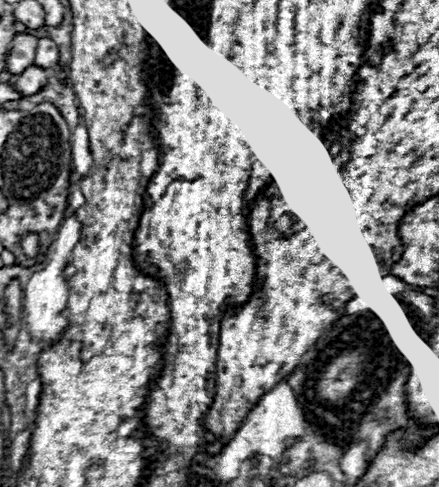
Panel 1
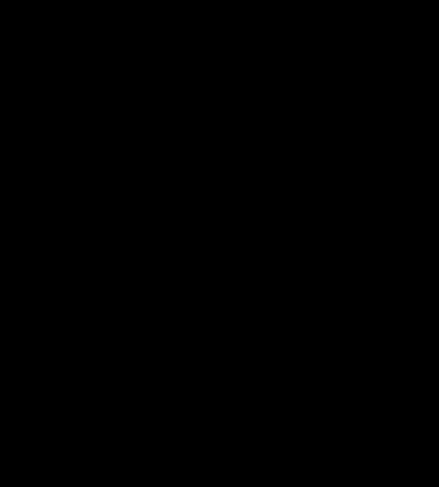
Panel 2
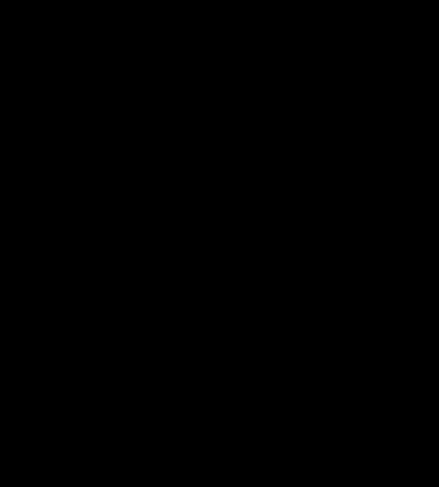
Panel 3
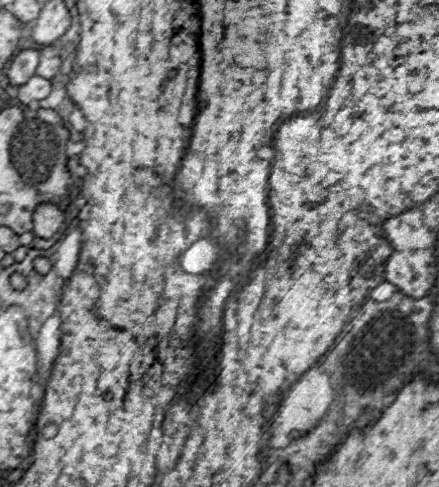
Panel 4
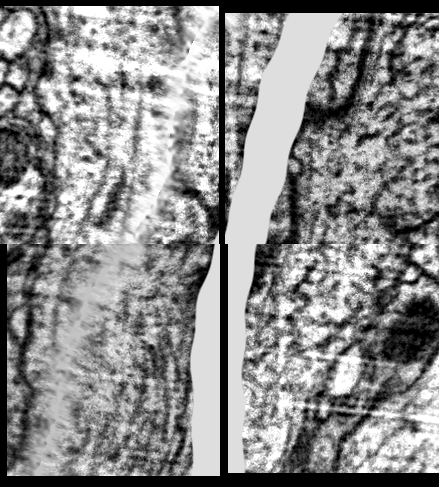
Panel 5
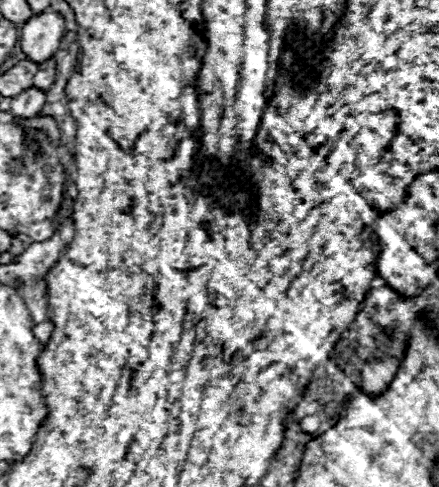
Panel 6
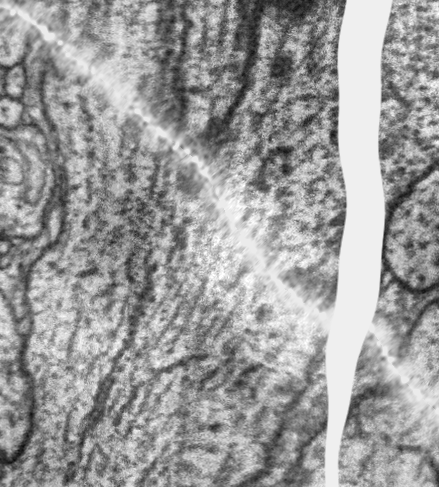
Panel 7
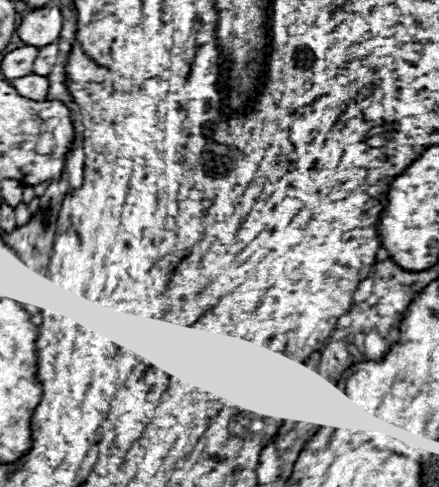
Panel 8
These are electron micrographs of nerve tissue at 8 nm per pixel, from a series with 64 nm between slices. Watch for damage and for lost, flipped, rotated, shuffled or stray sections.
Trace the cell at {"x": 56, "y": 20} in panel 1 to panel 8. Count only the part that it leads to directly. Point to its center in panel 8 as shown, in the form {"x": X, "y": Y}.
{"x": 42, "y": 26}

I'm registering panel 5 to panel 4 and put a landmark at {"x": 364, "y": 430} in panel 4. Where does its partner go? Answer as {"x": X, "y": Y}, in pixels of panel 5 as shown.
{"x": 391, "y": 414}

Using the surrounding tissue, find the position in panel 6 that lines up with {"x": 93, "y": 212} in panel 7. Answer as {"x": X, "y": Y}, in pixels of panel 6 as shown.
{"x": 103, "y": 208}

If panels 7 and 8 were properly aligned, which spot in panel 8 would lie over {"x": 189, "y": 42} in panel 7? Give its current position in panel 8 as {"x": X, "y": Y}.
{"x": 218, "y": 33}

